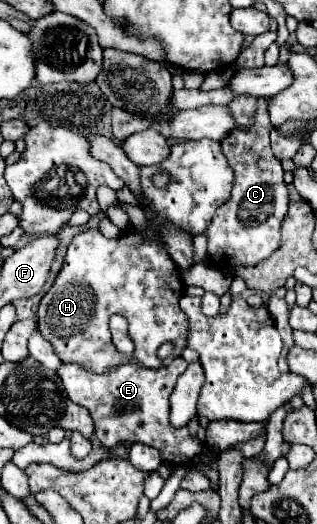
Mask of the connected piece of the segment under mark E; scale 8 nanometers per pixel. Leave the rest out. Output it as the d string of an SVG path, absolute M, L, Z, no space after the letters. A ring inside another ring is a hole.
M175 357L169 365L157 369L141 369L137 365L121 365L111 375L95 375L79 365L63 363L59 377L73 403L85 407L95 423L95 435L107 449L119 447L121 443L145 443L159 449L163 463L173 467L185 467L193 463L201 451L201 441L191 435L187 427L173 427L169 421L169 395L175 387L177 377L187 369L183 357Z

